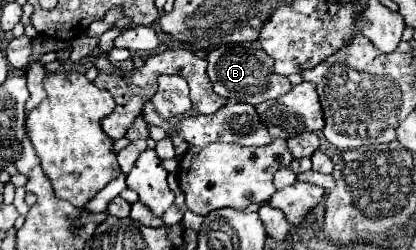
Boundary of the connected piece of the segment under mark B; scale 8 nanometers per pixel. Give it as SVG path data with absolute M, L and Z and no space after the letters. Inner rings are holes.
M234 44L234 46L220 46L212 50L208 54L208 76L218 96L236 102L248 102L252 106L258 106L264 100L272 100L292 90L290 80L274 72L274 60L258 44L252 46Z

